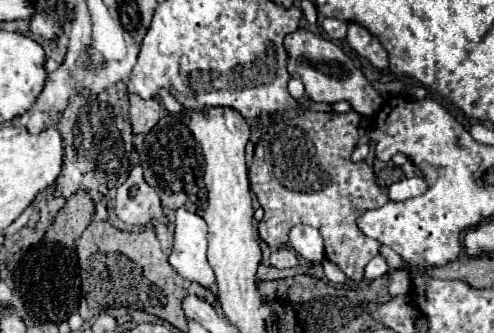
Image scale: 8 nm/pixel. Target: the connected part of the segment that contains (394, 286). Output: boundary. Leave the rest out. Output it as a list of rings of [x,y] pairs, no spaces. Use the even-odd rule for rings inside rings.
[[[391,269],[391,277],[387,277],[387,289],[391,295],[406,295],[411,287],[411,277],[407,277],[407,269]]]

